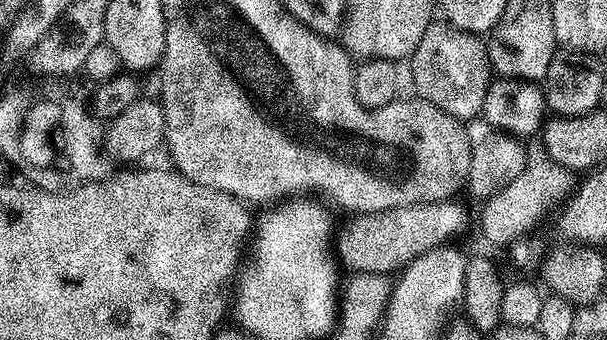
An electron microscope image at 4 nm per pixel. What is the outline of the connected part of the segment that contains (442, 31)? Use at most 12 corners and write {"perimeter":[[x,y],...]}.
{"perimeter":[[430,24],[408,58],[416,96],[469,123],[491,84],[478,34]]}

